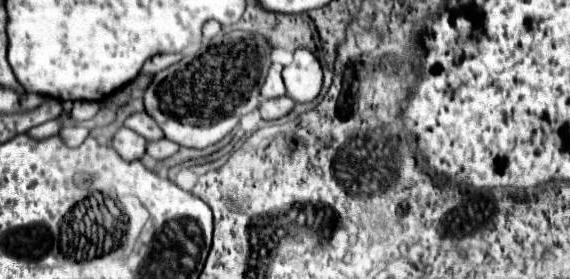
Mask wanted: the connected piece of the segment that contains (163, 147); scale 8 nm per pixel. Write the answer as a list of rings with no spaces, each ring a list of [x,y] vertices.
[[[162,138],[162,140],[158,140],[158,142],[150,142],[150,144],[148,144],[148,154],[150,154],[154,160],[166,160],[166,158],[170,158],[172,154],[176,154],[178,148],[180,148],[180,146],[178,146],[176,142],[170,142],[170,140]]]

